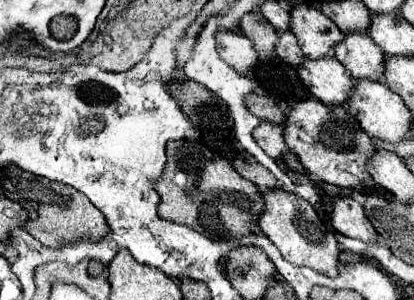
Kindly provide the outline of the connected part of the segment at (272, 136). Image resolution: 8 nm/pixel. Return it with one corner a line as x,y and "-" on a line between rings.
261,120
259,126
251,132
255,142
259,142
259,146
271,156
271,158
281,158
287,152
287,144
283,142
283,130
279,124

